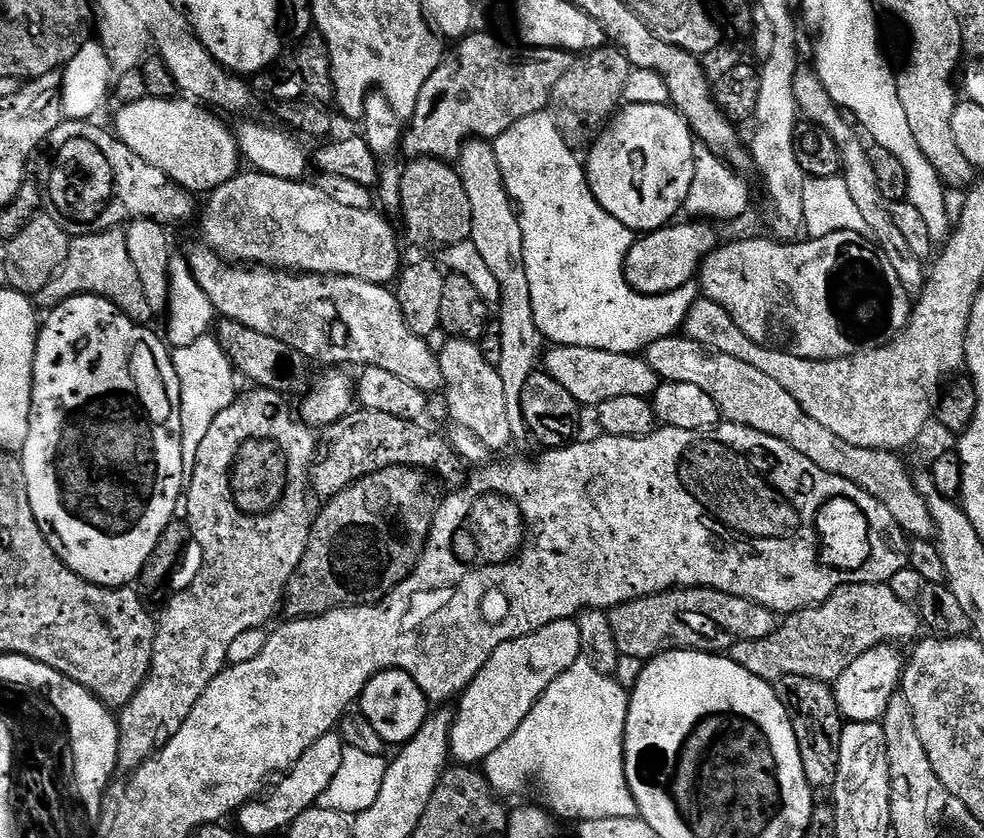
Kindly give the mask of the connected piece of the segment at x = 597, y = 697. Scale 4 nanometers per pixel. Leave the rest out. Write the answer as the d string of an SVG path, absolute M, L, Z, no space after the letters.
M581 658L570 666L570 670L550 682L530 714L526 714L522 726L518 726L518 730L514 730L514 734L510 734L510 738L482 762L483 774L497 793L520 792L531 780L537 780L548 795L547 807L557 817L565 816L574 822L635 817L634 794L626 782L624 769L624 731L630 692L616 680L612 676L603 676L590 661Z

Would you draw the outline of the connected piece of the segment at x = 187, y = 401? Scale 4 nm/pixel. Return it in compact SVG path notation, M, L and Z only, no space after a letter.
M215 335L198 338L190 346L182 346L172 352L172 361L180 383L180 413L182 414L182 462L185 469L196 465L198 446L202 446L214 418L235 402L238 395L238 373L233 368L226 350L217 342Z

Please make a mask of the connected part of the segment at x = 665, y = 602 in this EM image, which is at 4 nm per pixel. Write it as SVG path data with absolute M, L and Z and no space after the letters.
M669 588L667 592L659 592L657 596L643 596L637 600L631 600L625 604L619 604L617 608L608 612L610 626L612 627L614 640L617 642L617 650L621 657L639 662L653 660L655 656L661 656L663 652L687 650L689 652L711 652L724 654L743 640L757 640L774 634L778 627L777 613L771 612L761 604L751 604L746 598L738 598L734 594L719 592L713 588Z

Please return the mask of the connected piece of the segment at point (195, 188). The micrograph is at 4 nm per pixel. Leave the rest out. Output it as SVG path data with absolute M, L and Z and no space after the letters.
M145 98L116 108L114 135L138 158L146 158L150 166L158 166L162 174L193 194L207 194L237 175L242 164L240 145L233 129L219 120L215 111L191 98L158 100Z

